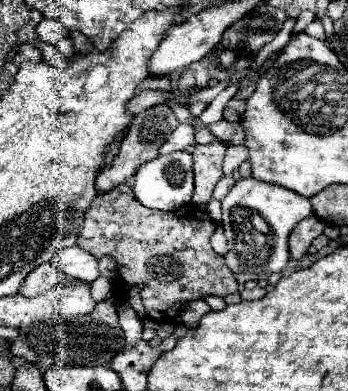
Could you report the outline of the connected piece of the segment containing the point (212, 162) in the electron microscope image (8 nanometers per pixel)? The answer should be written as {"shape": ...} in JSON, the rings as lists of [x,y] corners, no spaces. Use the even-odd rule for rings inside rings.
{"shape":[[[222,142],[194,146],[194,196],[192,202],[206,206],[212,198],[212,190],[222,176],[222,158],[226,146]]]}

